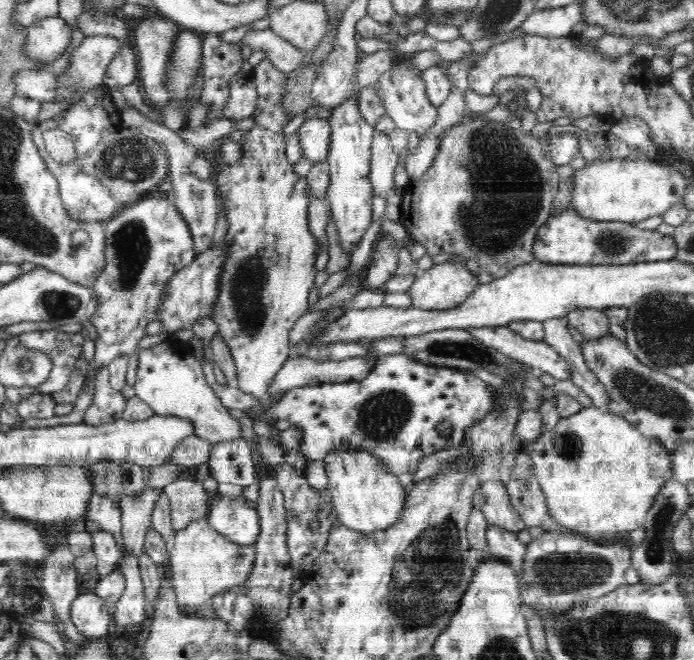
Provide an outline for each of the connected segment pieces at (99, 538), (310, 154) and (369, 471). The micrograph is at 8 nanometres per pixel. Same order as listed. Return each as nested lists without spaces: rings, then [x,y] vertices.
[[[106,531],[91,532],[93,551],[97,558],[97,571],[100,578],[118,570],[121,552],[117,535]]]
[[[317,117],[306,119],[298,134],[304,158],[314,164],[327,160],[331,139],[329,121]]]
[[[342,444],[340,448],[328,452],[324,464],[331,504],[344,526],[368,535],[386,530],[400,520],[407,506],[409,491],[402,487],[395,474],[383,467],[379,458]]]

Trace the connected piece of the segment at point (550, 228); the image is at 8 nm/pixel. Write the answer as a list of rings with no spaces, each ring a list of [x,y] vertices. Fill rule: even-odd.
[[[568,208],[550,216],[539,228],[532,250],[535,260],[543,263],[606,266],[674,259],[678,247],[673,235],[638,229],[633,223],[580,217]]]

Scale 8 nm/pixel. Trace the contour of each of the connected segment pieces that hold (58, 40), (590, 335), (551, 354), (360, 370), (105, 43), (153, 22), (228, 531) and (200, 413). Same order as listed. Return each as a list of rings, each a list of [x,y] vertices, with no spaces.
[[[52,16],[25,28],[25,53],[44,67],[50,66],[72,42],[72,30],[60,16]]]
[[[582,307],[571,310],[565,317],[586,339],[597,339],[610,333],[609,318],[603,310]]]
[[[507,326],[464,328],[472,337],[517,362],[552,375],[555,380],[572,380],[572,369],[546,342],[528,340]]]
[[[292,344],[290,354],[284,366],[278,370],[276,378],[270,384],[270,393],[290,391],[292,388],[319,383],[342,384],[342,382],[360,382],[376,366],[369,357],[348,358],[340,362],[317,362],[314,358],[299,358]]]
[[[88,36],[73,48],[66,70],[57,72],[58,100],[66,100],[72,92],[94,89],[103,84],[107,68],[124,41],[114,36]]]
[[[151,15],[140,20],[134,40],[136,41],[136,51],[140,55],[138,60],[138,76],[141,77],[141,84],[144,85],[145,94],[150,98],[152,104],[164,105],[170,102],[170,93],[166,91],[166,68],[168,68],[168,58],[172,56],[176,36],[180,34],[180,28],[173,21],[168,21],[158,15]]]
[[[218,495],[210,504],[207,519],[212,528],[239,545],[254,545],[260,534],[259,514],[244,498],[230,500]]]
[[[167,340],[162,341],[161,344],[156,344],[156,346],[151,346],[147,350],[142,349],[138,355],[135,396],[148,404],[149,408],[152,408],[154,415],[186,418],[193,422],[195,436],[206,439],[214,445],[242,437],[243,430],[240,427],[240,422],[229,414],[229,410],[222,405],[213,389],[207,384],[202,366],[194,355],[184,354],[182,350],[168,344]]]

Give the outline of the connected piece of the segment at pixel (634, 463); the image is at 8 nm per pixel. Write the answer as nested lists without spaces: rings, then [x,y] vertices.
[[[594,405],[568,418],[561,418],[553,430],[542,433],[532,442],[527,458],[552,518],[570,532],[588,539],[616,540],[642,527],[659,491],[673,476],[670,454],[656,437],[644,437],[623,417]]]

